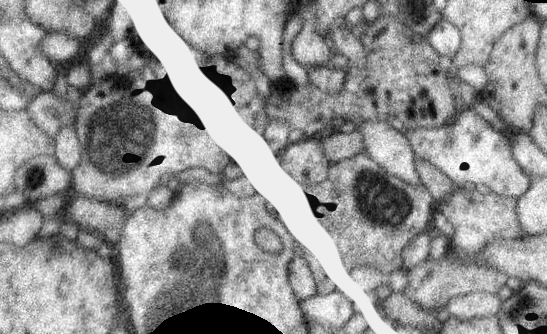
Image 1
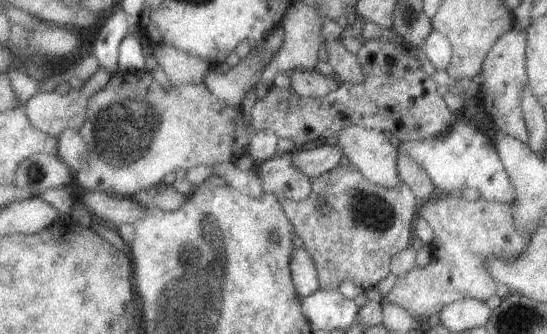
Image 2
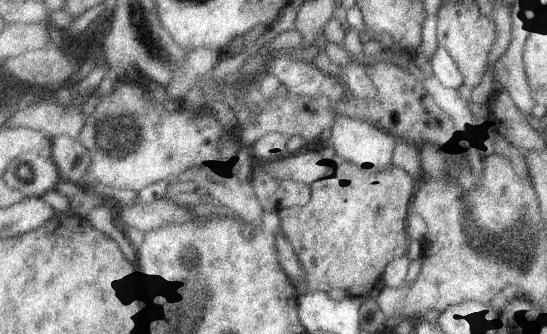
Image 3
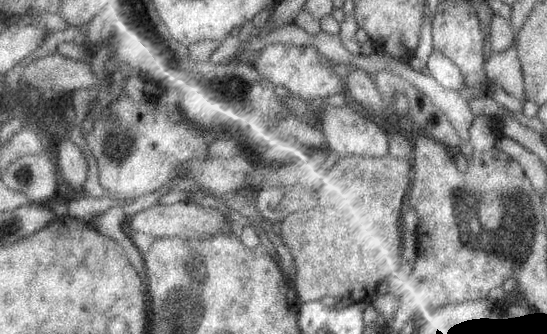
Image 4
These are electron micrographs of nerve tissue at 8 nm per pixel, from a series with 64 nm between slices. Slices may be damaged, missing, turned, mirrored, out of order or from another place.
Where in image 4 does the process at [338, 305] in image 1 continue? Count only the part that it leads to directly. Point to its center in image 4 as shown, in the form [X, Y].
[349, 325]

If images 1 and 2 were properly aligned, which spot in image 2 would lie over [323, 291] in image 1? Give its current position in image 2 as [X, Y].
[327, 288]

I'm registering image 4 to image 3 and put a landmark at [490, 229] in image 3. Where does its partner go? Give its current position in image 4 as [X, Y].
[486, 225]

